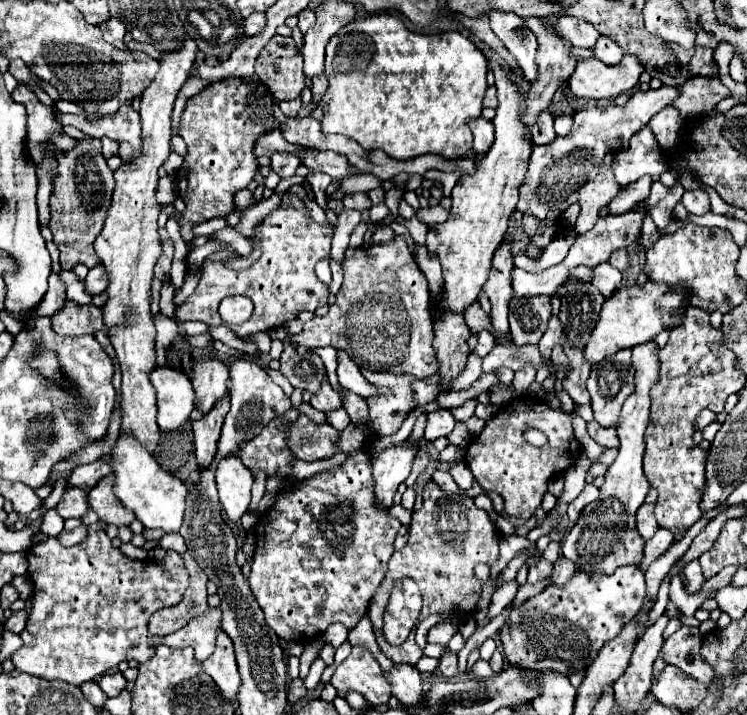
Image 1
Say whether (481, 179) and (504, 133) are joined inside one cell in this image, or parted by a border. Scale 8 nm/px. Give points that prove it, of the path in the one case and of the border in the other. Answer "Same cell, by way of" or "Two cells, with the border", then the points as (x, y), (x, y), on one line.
Same cell, by way of (490, 168)

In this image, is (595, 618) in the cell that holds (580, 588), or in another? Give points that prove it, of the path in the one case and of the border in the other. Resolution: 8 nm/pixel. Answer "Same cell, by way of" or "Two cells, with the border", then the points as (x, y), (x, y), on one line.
Same cell, by way of (592, 603)

